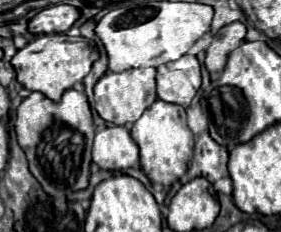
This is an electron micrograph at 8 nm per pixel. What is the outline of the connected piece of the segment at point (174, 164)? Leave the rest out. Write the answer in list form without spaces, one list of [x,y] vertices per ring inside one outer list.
[[[157,99],[135,123],[131,129],[131,135],[141,151],[141,167],[145,175],[151,179],[151,183],[161,183],[165,187],[179,181],[181,175],[187,173],[189,161],[193,157],[195,137],[191,129],[187,127],[185,109],[181,105],[165,103]]]

